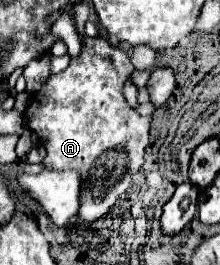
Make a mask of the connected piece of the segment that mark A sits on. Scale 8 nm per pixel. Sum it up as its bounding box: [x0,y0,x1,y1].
[25,37,151,221]

